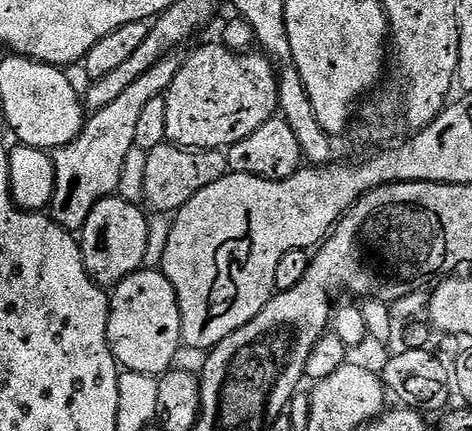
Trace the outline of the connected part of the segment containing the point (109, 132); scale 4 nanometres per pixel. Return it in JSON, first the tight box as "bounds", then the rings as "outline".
{"bounds":[50,55,181,231],"outline":[[[169,55],[154,63],[154,67],[150,67],[146,75],[138,75],[138,79],[134,79],[134,83],[130,83],[130,87],[126,87],[126,91],[122,91],[122,95],[118,95],[110,107],[95,110],[85,120],[84,130],[73,141],[52,153],[56,174],[50,216],[62,228],[73,231],[83,229],[86,219],[90,219],[90,211],[94,211],[102,199],[113,196],[119,190],[126,155],[136,148],[134,134],[138,118],[150,99],[167,94],[181,64],[181,58],[176,58],[176,55]]]}

